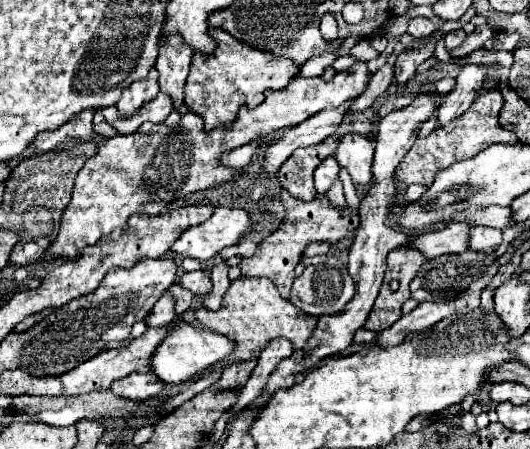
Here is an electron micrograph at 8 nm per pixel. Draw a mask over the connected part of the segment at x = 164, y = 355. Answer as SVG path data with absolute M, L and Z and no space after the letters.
M176 322L174 328L168 332L168 336L158 344L156 352L152 354L150 368L162 382L182 384L200 370L210 368L214 362L232 354L232 350L234 350L234 342L228 340L226 336L220 336L218 332L212 332L208 328L196 328L186 322Z

